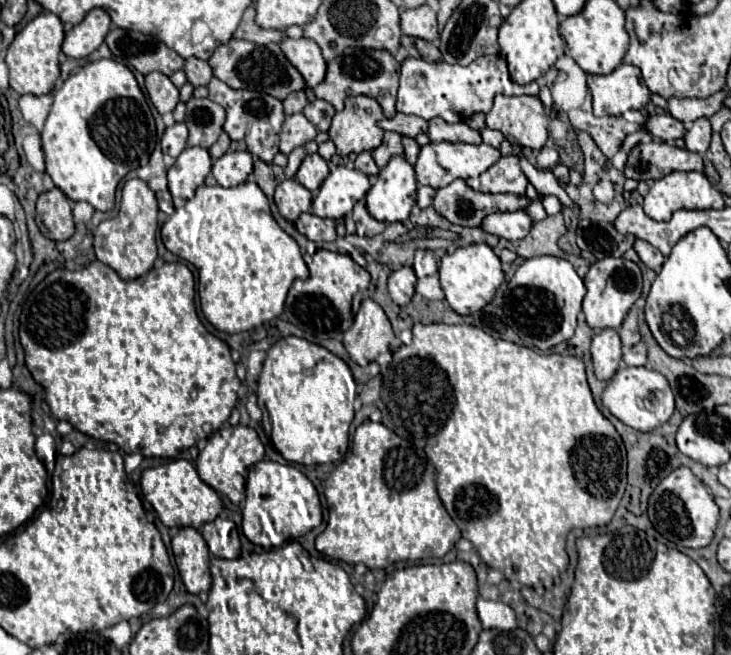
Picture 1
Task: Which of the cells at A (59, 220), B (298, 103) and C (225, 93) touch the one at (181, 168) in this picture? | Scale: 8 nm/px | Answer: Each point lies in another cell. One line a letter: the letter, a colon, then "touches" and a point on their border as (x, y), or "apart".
A: apart
B: apart
C: apart

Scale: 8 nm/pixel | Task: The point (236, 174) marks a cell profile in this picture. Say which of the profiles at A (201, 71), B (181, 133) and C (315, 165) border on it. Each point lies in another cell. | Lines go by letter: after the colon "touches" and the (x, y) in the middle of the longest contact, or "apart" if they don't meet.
A: apart
B: apart
C: apart

